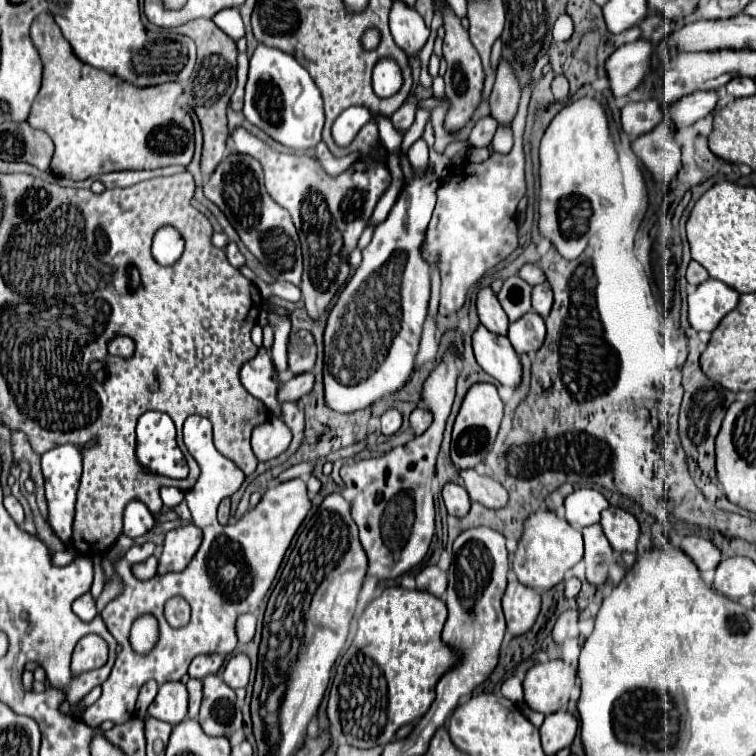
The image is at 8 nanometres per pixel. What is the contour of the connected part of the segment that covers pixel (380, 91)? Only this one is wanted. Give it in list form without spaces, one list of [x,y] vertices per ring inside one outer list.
[[[384,58],[374,66],[372,71],[372,87],[380,98],[396,94],[402,84],[401,70],[393,59]]]

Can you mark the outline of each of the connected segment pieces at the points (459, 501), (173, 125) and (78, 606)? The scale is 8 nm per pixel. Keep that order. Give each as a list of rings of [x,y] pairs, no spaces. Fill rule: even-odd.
[[[446,484],[444,490],[442,490],[442,496],[444,496],[444,504],[446,504],[446,510],[450,516],[456,516],[456,518],[464,518],[468,512],[470,512],[470,496],[466,494],[466,490],[458,484]]]
[[[40,14],[34,20],[30,36],[44,64],[44,80],[38,92],[38,100],[32,106],[28,124],[32,128],[44,130],[54,142],[56,150],[50,166],[50,172],[54,176],[62,176],[70,180],[86,180],[116,170],[152,170],[152,168],[172,166],[172,164],[188,166],[192,162],[194,122],[190,112],[178,104],[178,98],[184,92],[180,82],[166,82],[158,86],[138,88],[126,80],[120,80],[108,72],[84,64],[82,60],[76,58],[72,46],[62,36],[58,24],[52,20],[50,14]]]
[[[90,592],[82,594],[80,598],[74,600],[72,604],[72,610],[74,614],[82,620],[82,622],[92,622],[96,616],[98,616],[98,610],[96,610],[96,600],[92,598]]]

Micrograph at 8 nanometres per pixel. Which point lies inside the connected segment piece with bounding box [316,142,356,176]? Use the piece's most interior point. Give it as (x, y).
(333, 166)

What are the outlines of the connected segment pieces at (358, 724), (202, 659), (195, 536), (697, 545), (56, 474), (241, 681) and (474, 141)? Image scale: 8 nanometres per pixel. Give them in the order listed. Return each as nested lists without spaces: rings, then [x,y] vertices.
[[[400,586],[386,588],[378,598],[374,598],[356,622],[356,636],[338,658],[338,670],[330,688],[328,698],[328,720],[332,734],[338,742],[346,742],[354,748],[374,748],[392,742],[396,730],[404,724],[422,718],[434,702],[434,686],[438,678],[448,672],[458,656],[440,638],[442,626],[446,622],[446,604],[432,594],[420,590],[406,590]]]
[[[210,654],[210,656],[198,656],[194,658],[194,662],[190,664],[190,670],[188,670],[188,676],[190,678],[206,678],[208,674],[214,674],[220,670],[220,666],[224,664],[224,658],[218,656],[218,654]]]
[[[186,524],[180,528],[174,528],[166,534],[164,540],[164,552],[158,560],[158,572],[180,572],[188,566],[192,556],[202,544],[202,530],[196,524]]]
[[[684,536],[682,542],[680,542],[680,550],[696,564],[696,568],[700,572],[706,572],[706,570],[714,570],[720,562],[720,550],[706,538],[702,536]]]
[[[62,444],[52,448],[42,458],[42,474],[46,480],[46,500],[48,500],[48,522],[52,530],[58,534],[58,538],[64,540],[64,544],[72,542],[72,526],[74,526],[74,506],[76,506],[76,492],[80,484],[82,474],[82,458],[80,450],[74,444]]]
[[[234,654],[228,662],[226,662],[226,666],[224,666],[224,670],[222,670],[222,678],[226,680],[226,684],[230,686],[230,688],[246,688],[246,684],[248,684],[248,678],[250,678],[250,660],[248,660],[248,656],[244,656],[244,654]]]
[[[492,114],[482,116],[482,118],[474,124],[474,128],[472,128],[472,132],[470,132],[470,138],[468,138],[470,144],[472,144],[474,148],[478,148],[478,146],[490,146],[496,128],[498,128],[498,122],[496,122],[496,118],[494,118]]]

